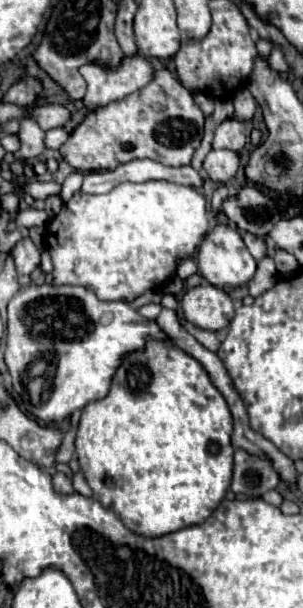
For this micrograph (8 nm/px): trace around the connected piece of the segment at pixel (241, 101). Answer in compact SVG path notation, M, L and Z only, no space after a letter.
M243 87L243 89L233 97L233 107L235 107L233 119L237 119L237 121L249 121L249 119L253 119L253 115L255 115L257 101L255 101L253 95L249 93L249 89Z

